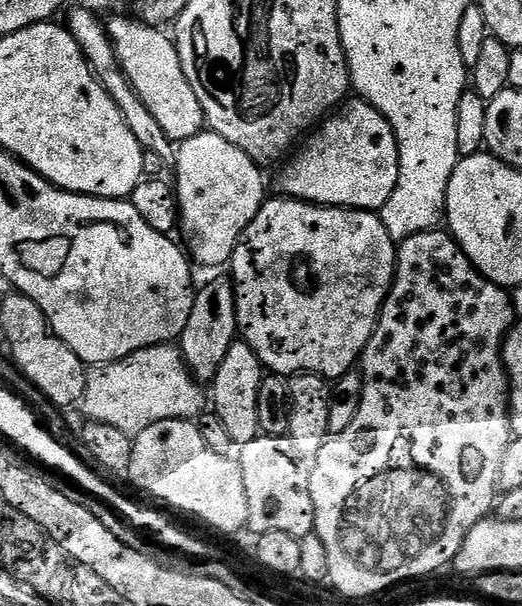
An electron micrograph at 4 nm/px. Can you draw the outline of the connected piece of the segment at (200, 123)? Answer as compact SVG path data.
M115 16L105 24L120 70L168 139L182 142L193 138L204 131L205 121L201 102L197 102L197 94L193 94L193 86L189 86L189 78L185 78L174 39L163 33L166 31L128 16Z

